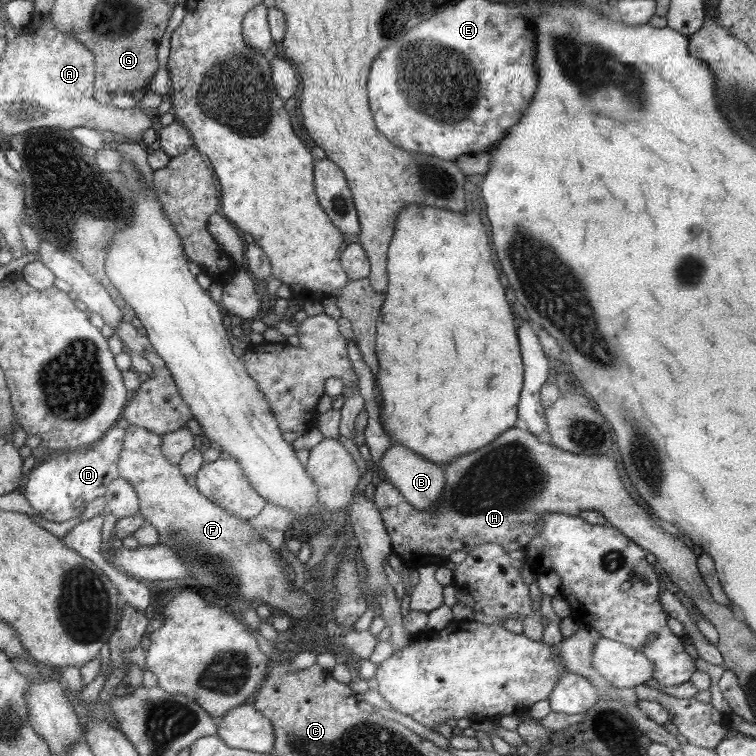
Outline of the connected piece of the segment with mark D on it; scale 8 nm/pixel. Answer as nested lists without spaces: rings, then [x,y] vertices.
[[[115,426],[101,437],[97,444],[90,446],[89,450],[59,452],[55,458],[43,461],[34,469],[31,469],[25,476],[21,493],[31,508],[37,511],[38,515],[49,522],[61,523],[80,516],[89,502],[96,498],[103,497],[113,479],[119,477],[120,454],[123,452],[124,428]]]

